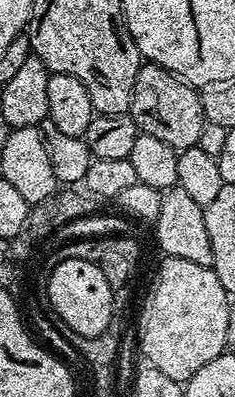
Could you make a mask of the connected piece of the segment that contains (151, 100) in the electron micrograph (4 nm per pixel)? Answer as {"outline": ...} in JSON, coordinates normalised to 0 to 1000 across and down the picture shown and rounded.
{"outline":[[[634,154],[609,156],[596,184],[579,184],[579,224],[562,224],[549,287],[562,305],[579,305],[600,338],[664,345],[745,375],[838,370],[851,335],[881,310],[843,229],[787,209],[766,191]]]}

